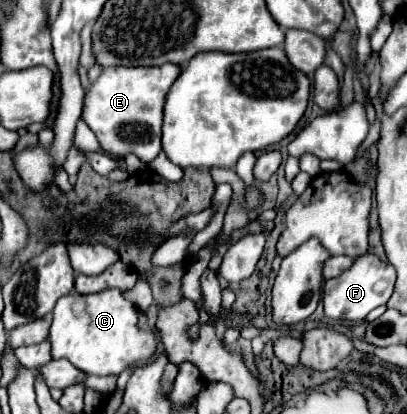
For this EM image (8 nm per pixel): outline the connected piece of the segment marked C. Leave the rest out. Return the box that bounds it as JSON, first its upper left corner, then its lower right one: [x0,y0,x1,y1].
[49,290,159,376]

